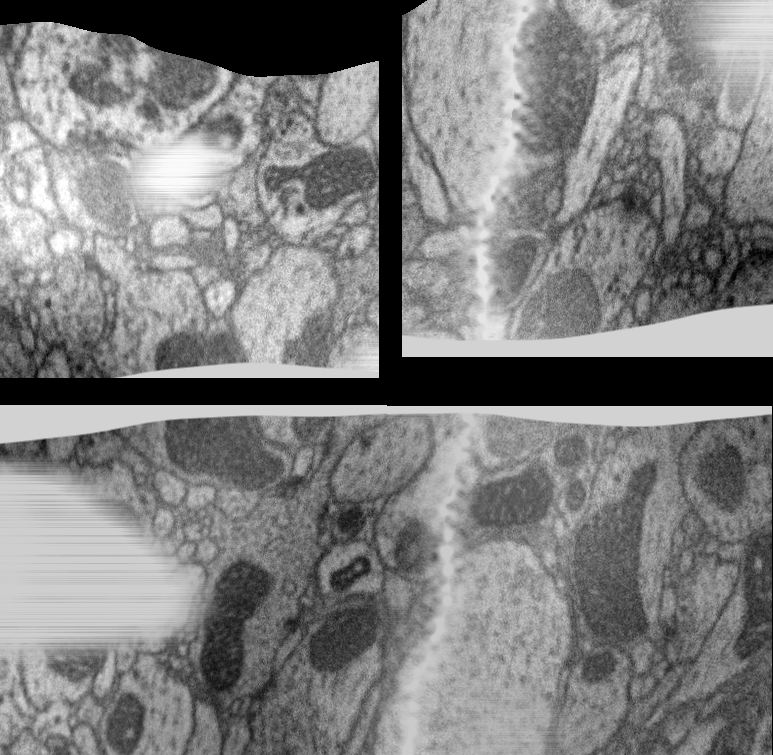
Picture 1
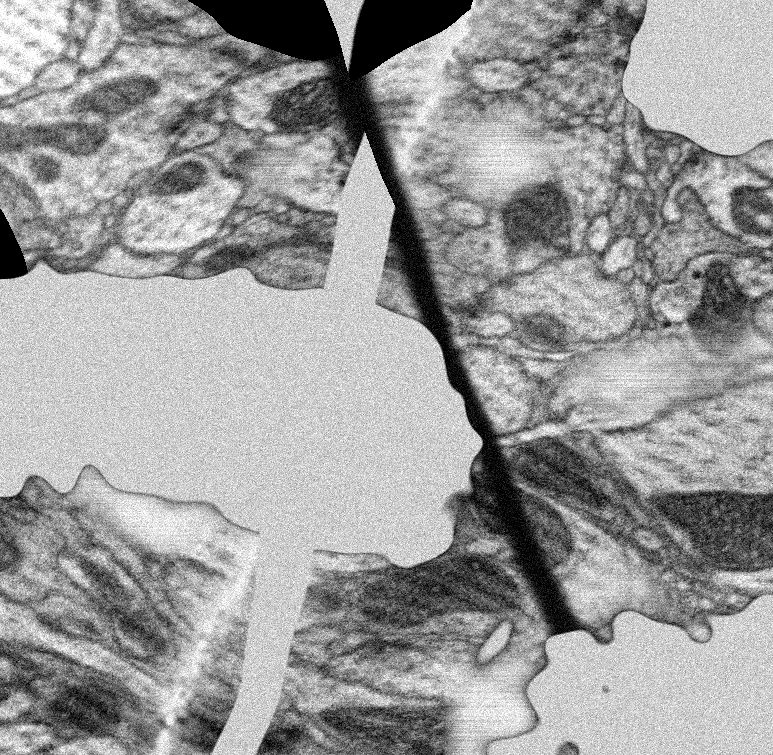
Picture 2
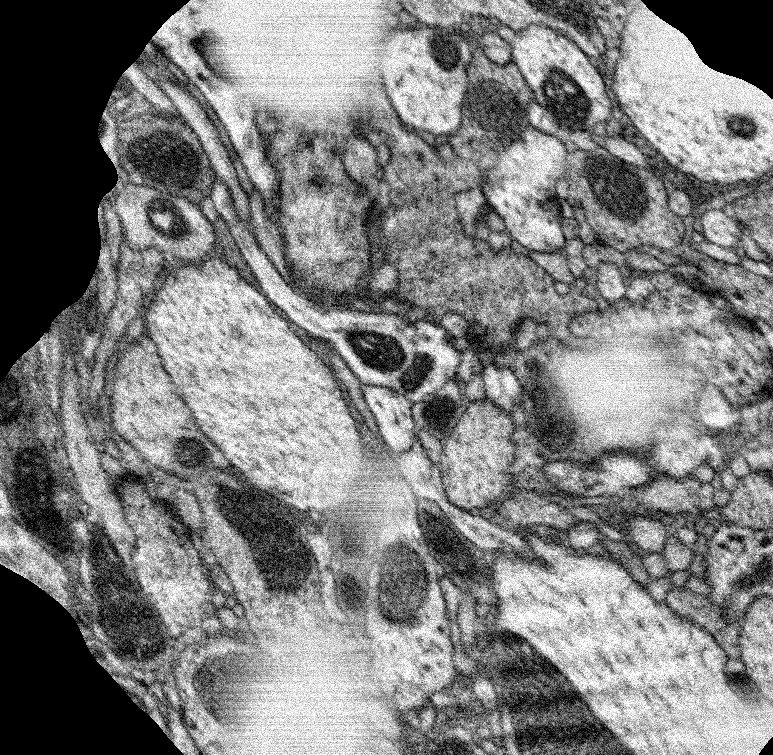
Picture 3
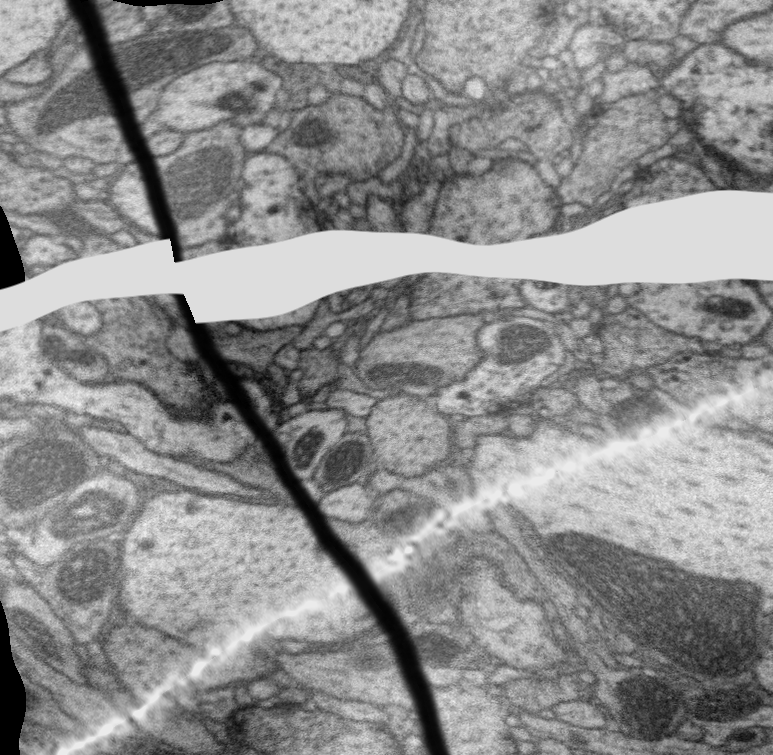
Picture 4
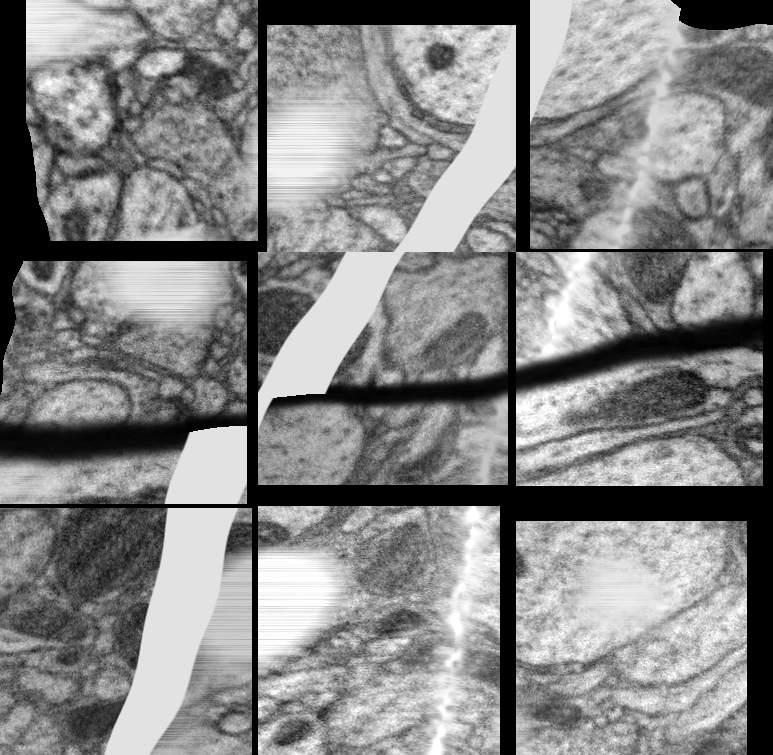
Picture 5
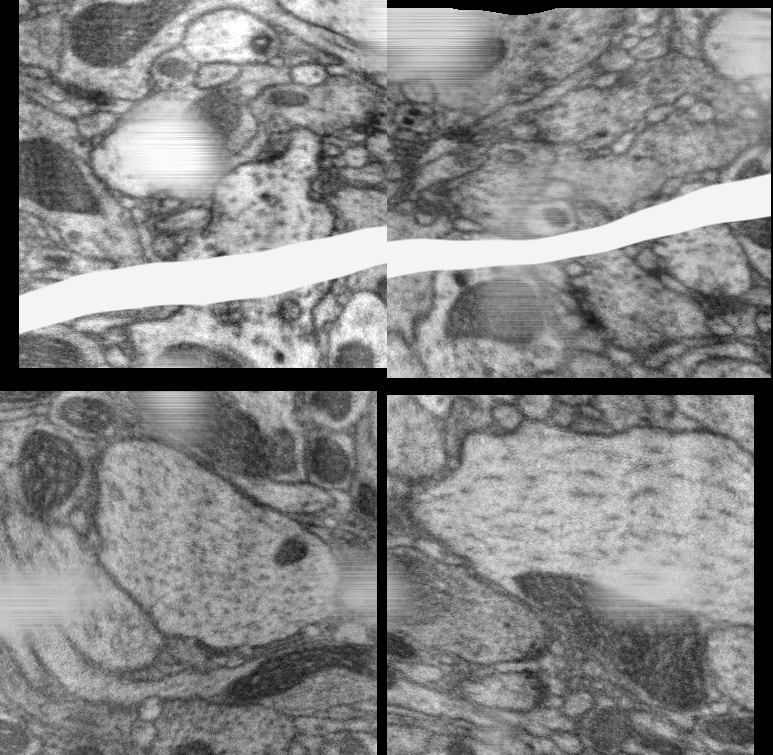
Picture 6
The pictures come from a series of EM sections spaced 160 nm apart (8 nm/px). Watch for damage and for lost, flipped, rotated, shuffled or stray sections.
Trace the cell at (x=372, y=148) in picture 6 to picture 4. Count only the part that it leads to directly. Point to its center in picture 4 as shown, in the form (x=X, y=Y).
(x=384, y=222)

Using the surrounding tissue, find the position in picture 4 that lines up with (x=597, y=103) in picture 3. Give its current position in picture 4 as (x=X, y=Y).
(x=266, y=78)

